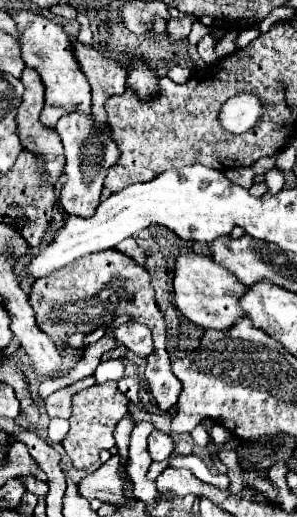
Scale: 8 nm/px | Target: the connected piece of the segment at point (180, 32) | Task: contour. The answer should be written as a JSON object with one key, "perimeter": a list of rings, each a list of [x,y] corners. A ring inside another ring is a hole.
{"perimeter":[[[185,16],[185,18],[181,18],[181,20],[171,20],[171,22],[167,24],[169,42],[175,44],[175,42],[185,40],[185,38],[189,36],[189,32],[191,32],[191,24],[193,24],[193,22],[195,22],[193,16]]]}

